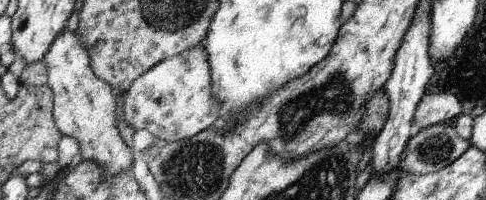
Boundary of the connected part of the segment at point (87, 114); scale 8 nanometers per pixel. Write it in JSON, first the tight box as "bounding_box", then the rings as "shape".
{"bounding_box":[44,31,133,178],"shape":[[[67,31],[56,38],[44,59],[47,68],[48,85],[54,90],[54,118],[63,136],[75,138],[80,143],[83,160],[95,162],[100,166],[107,178],[117,176],[133,165],[131,149],[125,147],[119,130],[115,127],[117,101],[115,90],[99,78],[91,67],[90,53],[82,45],[80,36]]]}

